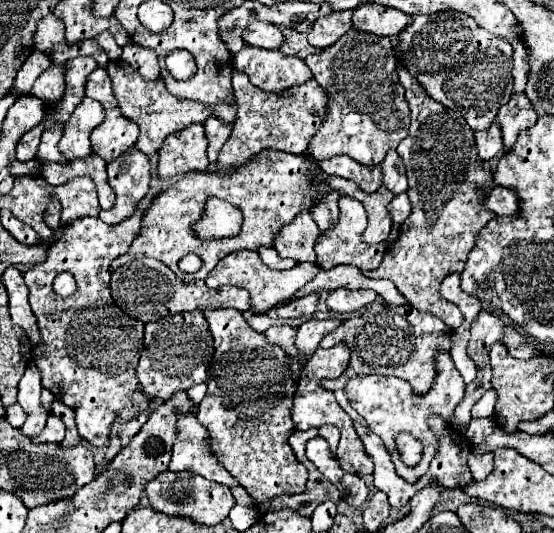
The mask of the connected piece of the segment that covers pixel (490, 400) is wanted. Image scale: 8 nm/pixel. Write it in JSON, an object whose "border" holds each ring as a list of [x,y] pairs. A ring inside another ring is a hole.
{"border":[[[494,389],[486,391],[482,396],[482,400],[478,402],[478,414],[472,414],[472,416],[476,416],[476,418],[480,418],[480,416],[488,416],[488,418],[492,418],[492,414],[494,414],[495,410],[496,401],[496,391]]]}

